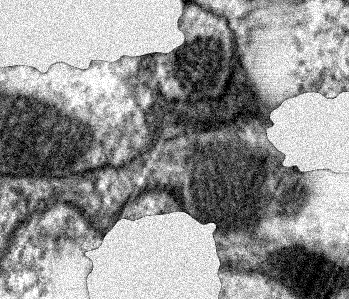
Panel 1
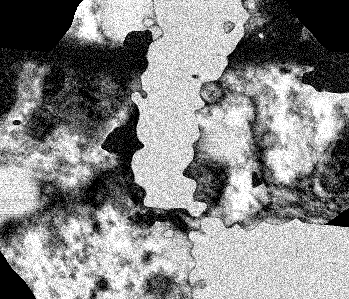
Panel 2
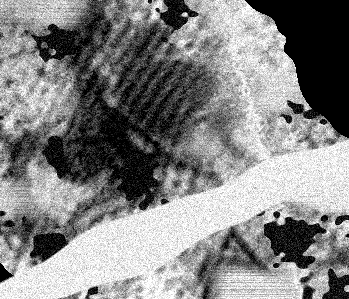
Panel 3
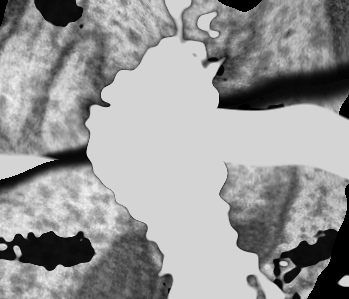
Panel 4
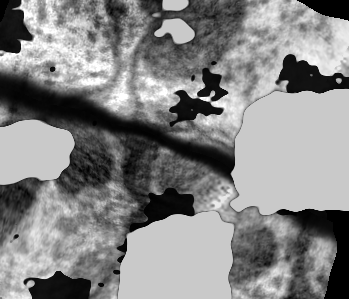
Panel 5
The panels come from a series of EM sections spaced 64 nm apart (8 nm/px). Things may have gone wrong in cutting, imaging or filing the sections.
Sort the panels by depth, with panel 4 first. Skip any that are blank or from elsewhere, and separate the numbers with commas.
4, 3, 1, 2, 5

